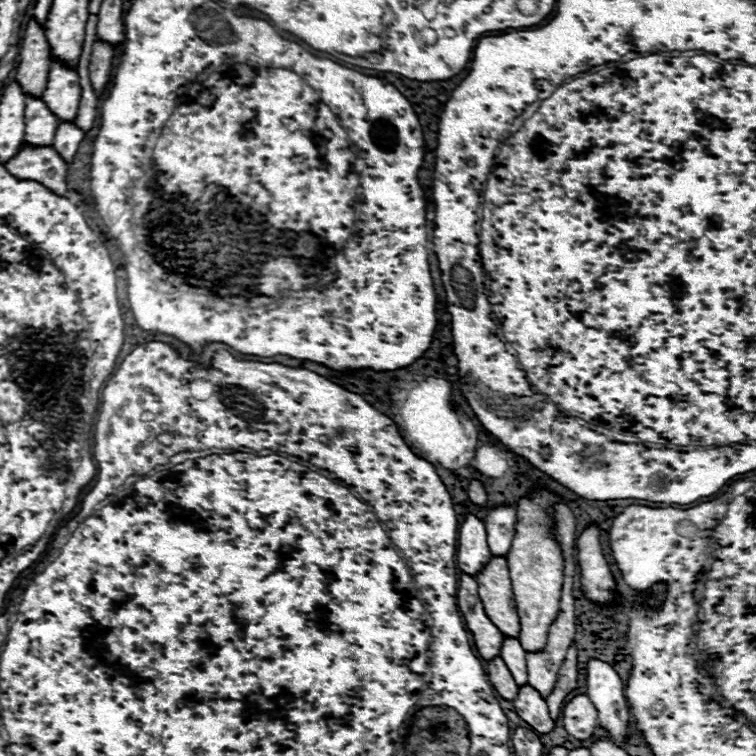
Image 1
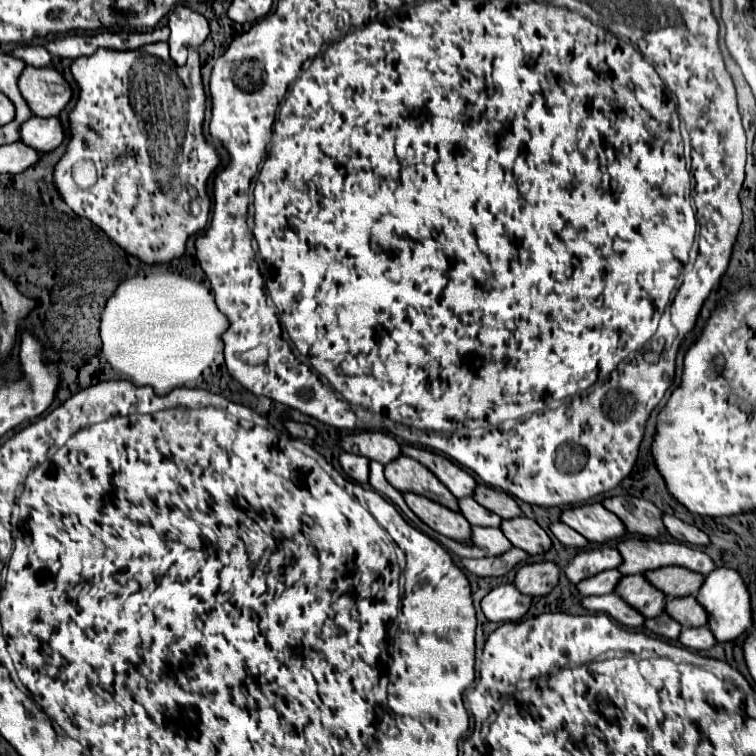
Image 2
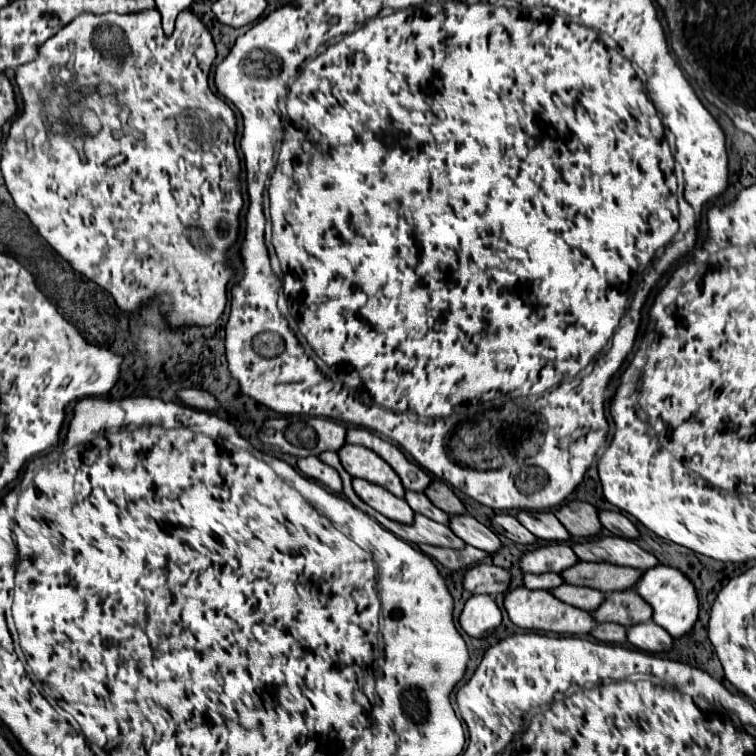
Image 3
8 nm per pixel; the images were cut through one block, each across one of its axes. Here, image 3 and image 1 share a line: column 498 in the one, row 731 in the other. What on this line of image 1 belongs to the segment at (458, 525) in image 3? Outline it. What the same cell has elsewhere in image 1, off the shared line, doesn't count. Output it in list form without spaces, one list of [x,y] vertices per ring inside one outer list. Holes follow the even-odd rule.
[[[530,684],[520,686],[520,692],[514,698],[514,708],[516,708],[516,714],[522,720],[526,720],[536,732],[546,734],[546,732],[554,730],[554,722],[550,718],[550,710],[548,710],[546,700]]]

